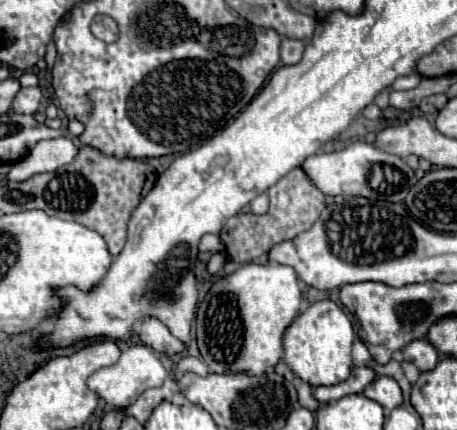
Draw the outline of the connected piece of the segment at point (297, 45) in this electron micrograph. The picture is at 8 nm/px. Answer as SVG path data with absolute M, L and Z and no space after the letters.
M282 38L282 44L280 44L280 60L282 60L282 64L300 62L302 54L304 54L304 42L302 40Z

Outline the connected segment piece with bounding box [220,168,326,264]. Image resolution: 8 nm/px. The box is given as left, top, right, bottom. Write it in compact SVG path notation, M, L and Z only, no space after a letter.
M302 168L290 170L284 178L280 178L270 190L270 210L264 216L254 216L250 212L240 212L232 216L220 232L222 244L226 246L226 254L230 262L246 264L246 262L266 262L268 250L284 240L296 238L300 232L306 232L320 212L324 210L326 196L312 184L312 180L304 174Z

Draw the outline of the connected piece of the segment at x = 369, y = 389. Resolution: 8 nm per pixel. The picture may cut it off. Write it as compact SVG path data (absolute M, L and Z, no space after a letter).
M378 376L370 386L366 386L364 396L378 402L386 410L392 410L402 404L402 390L394 378Z

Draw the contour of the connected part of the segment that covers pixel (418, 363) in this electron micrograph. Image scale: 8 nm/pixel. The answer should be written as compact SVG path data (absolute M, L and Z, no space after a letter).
M412 340L402 348L404 360L412 362L420 372L432 370L438 364L438 352L428 340Z

